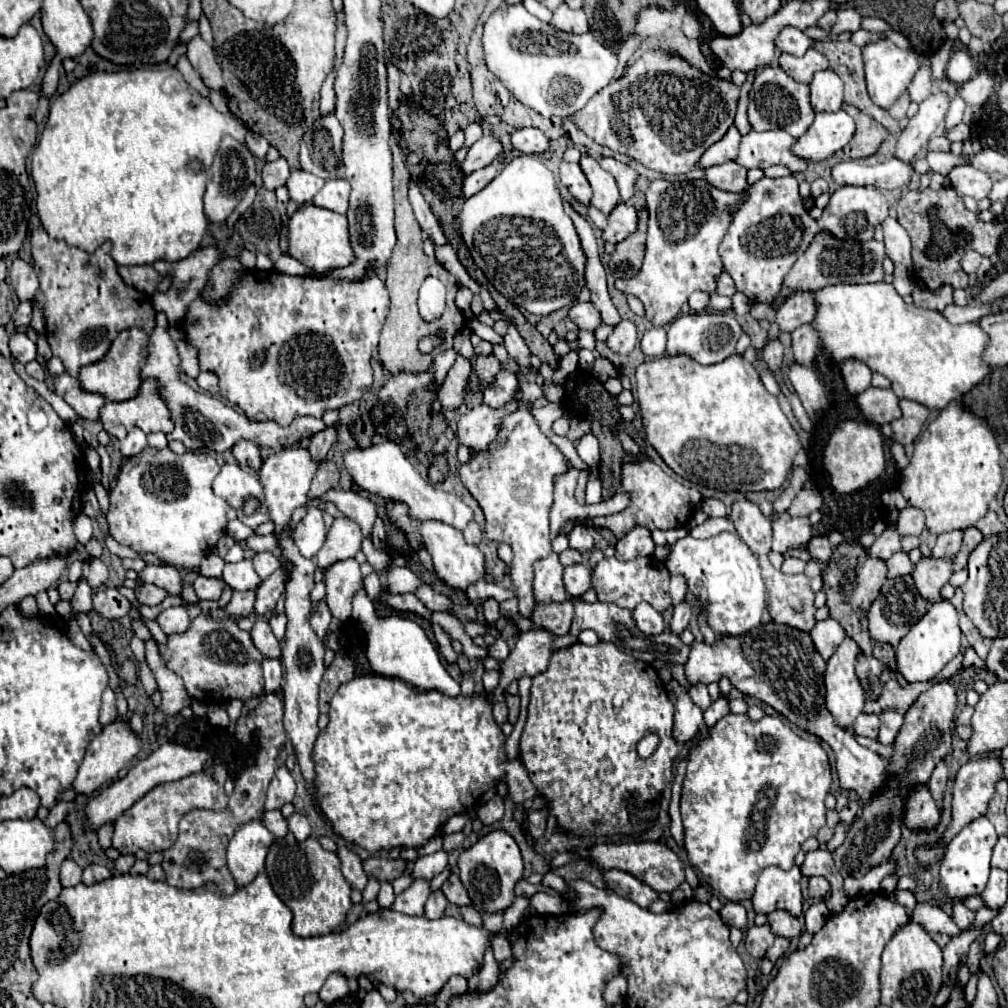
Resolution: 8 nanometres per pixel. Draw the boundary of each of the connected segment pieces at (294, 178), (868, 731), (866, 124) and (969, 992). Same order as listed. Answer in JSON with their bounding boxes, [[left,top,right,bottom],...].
[[287,170,323,206],[853,714,879,738],[843,104,887,158],[965,970,983,1004]]

